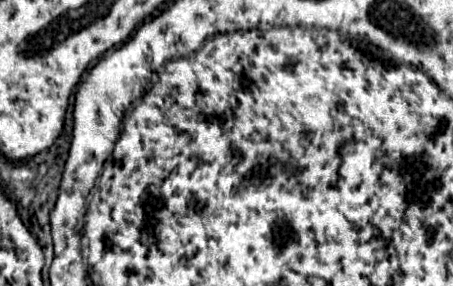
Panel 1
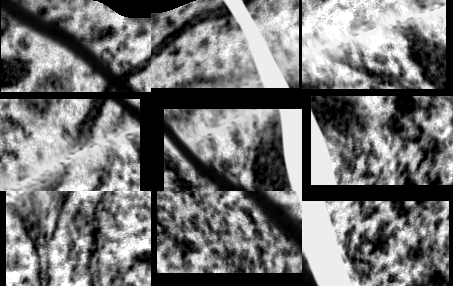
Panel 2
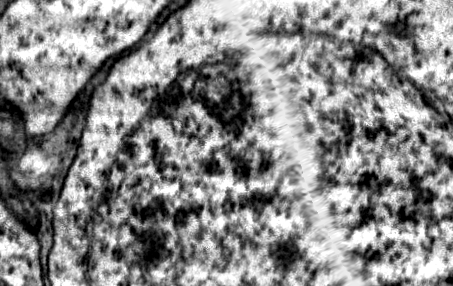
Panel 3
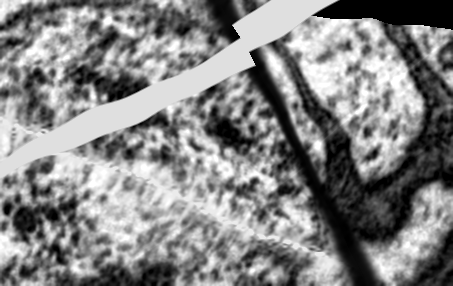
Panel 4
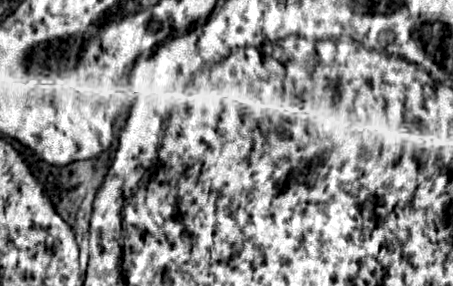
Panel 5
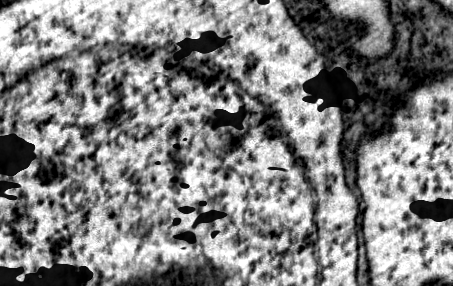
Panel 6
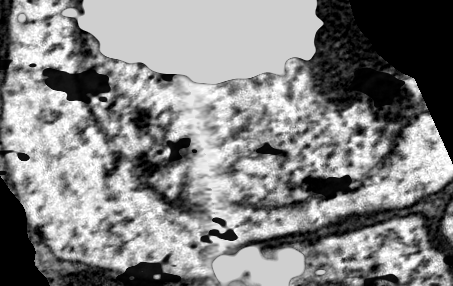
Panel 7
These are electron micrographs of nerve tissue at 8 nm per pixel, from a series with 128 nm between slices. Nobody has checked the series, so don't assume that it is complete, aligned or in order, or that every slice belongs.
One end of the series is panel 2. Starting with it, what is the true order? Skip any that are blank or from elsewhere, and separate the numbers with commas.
2, 5, 1, 3, 4, 6, 7

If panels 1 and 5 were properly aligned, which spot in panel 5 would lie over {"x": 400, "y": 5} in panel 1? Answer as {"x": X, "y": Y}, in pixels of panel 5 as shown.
{"x": 433, "y": 23}

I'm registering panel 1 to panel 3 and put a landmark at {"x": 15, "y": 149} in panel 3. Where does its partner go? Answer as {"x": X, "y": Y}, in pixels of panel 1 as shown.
{"x": 4, "y": 167}

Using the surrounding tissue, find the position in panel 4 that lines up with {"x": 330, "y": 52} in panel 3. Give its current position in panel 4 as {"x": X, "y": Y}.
{"x": 133, "y": 18}

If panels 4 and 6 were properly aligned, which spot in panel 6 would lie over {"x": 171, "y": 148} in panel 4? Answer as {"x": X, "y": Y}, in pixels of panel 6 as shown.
{"x": 156, "y": 152}

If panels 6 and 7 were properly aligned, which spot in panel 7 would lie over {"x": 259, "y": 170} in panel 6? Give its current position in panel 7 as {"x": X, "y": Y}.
{"x": 240, "y": 170}

